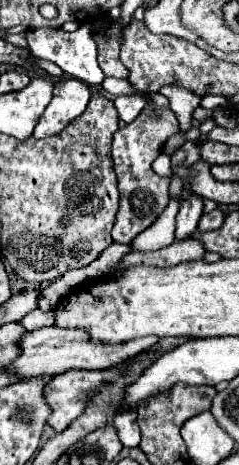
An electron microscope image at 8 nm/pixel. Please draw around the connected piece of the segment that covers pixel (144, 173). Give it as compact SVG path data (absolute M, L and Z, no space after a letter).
M153 101L137 115L135 121L125 125L113 135L113 163L119 179L119 211L113 227L113 241L131 243L141 231L145 231L167 207L169 203L169 177L159 177L153 173L151 163L161 155L165 141L177 133L177 117L169 107L159 107Z

